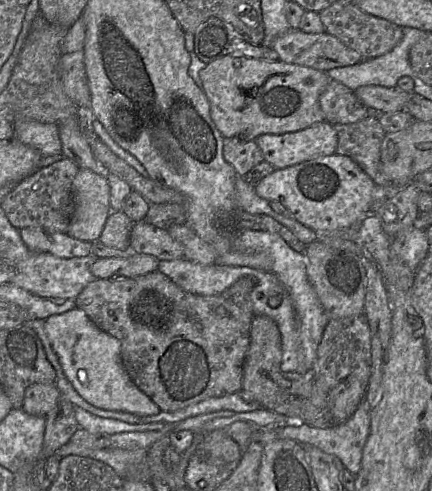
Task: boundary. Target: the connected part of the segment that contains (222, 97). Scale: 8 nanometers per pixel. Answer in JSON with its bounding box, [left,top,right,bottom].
[199,55,332,140]

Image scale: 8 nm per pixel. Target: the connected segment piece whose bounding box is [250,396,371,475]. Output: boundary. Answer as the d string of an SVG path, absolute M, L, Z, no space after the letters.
M365 396L365 399L362 400L354 414L344 423L328 428L318 428L308 424L300 426L255 426L250 436L250 443L261 442L265 444L277 439L292 439L304 447L315 446L328 454L337 456L346 469L357 475L361 467L363 448L369 436L370 425L370 406Z

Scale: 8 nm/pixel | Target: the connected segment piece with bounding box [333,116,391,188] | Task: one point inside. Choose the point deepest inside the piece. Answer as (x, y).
(361, 141)

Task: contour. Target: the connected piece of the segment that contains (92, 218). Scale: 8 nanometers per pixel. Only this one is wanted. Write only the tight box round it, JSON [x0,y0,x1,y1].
[68,168,111,241]

